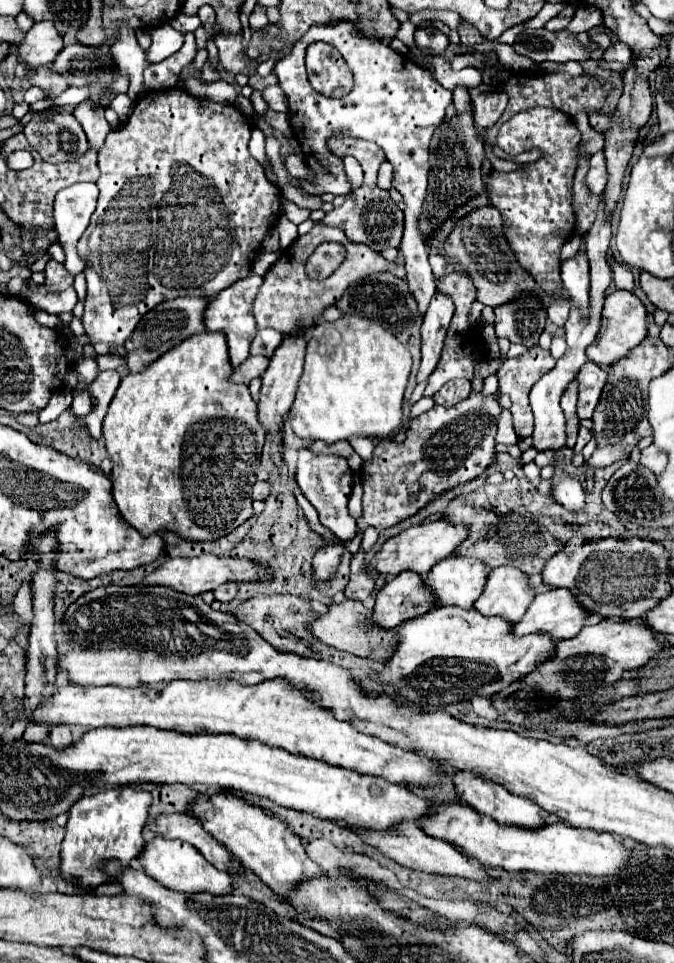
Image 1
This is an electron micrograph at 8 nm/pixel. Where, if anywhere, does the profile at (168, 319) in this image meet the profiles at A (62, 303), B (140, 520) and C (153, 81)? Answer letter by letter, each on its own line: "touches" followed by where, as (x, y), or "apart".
A: apart
B: touches (167, 351)
C: apart

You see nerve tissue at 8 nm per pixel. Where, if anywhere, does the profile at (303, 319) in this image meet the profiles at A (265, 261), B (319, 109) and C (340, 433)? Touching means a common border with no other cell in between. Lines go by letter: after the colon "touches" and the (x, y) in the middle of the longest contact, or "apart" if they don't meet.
A: touches (273, 264)
B: touches (405, 268)
C: touches (313, 325)

